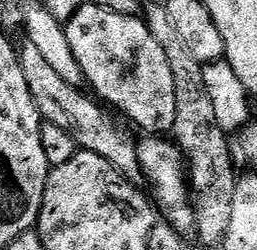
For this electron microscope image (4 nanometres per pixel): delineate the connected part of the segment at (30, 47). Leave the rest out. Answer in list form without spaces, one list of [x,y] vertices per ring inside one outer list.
[[[29,42],[22,44],[19,51],[21,69],[25,69],[25,81],[29,84],[29,93],[33,93],[33,101],[42,113],[44,120],[69,133],[73,137],[76,148],[97,153],[97,157],[105,157],[113,169],[120,171],[126,179],[135,181],[140,178],[139,149],[136,140],[130,139],[109,116],[108,112],[90,94],[82,95],[80,88],[74,83],[65,81],[41,57],[41,49]]]

